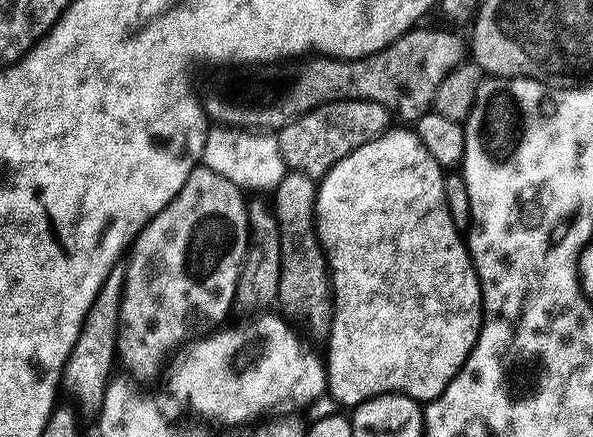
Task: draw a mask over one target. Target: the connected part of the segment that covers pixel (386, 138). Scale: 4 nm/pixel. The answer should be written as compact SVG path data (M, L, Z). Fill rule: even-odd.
M412 129L386 130L375 140L363 144L363 148L355 148L355 152L343 156L339 164L335 164L325 173L317 188L317 235L321 247L325 250L325 259L329 261L333 300L333 326L327 335L327 394L333 397L341 408L352 408L366 402L368 398L377 398L380 394L390 392L403 393L422 404L438 398L450 380L460 372L461 366L477 343L481 331L481 281L477 279L477 270L469 256L466 239L447 212L443 167L437 163L435 156L431 156L431 152L427 152L427 148L423 148Z

